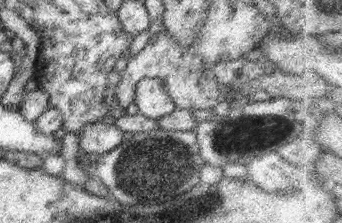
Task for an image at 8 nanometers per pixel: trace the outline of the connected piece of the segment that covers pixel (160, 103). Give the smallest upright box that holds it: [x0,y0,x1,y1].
[135,79,176,120]

